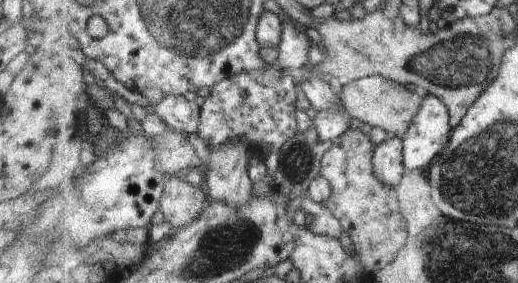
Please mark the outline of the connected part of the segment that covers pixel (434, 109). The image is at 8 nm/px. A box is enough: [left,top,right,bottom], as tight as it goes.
[403,93,453,171]

